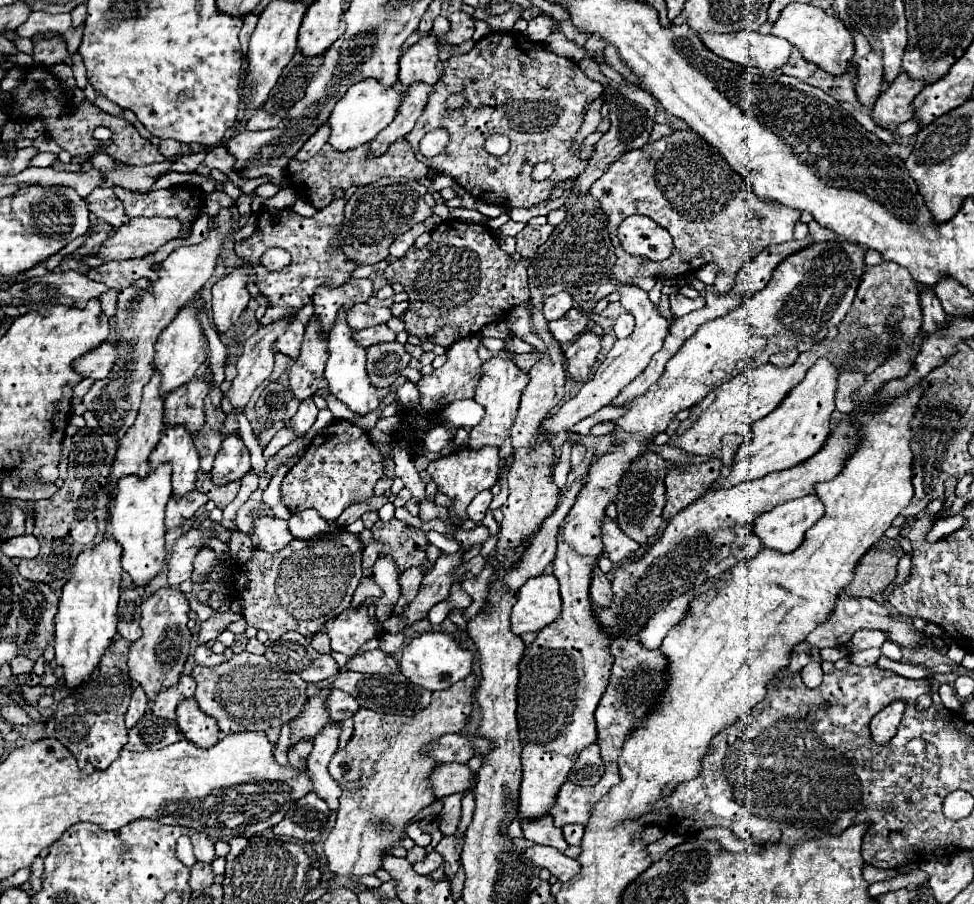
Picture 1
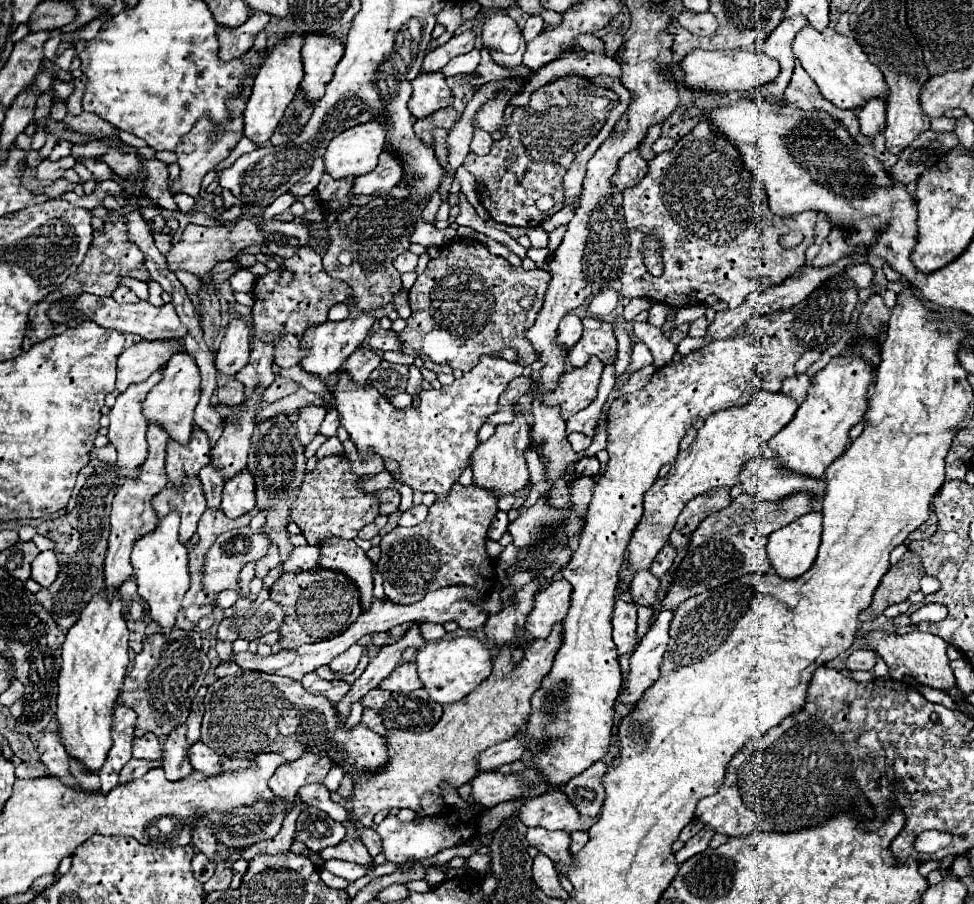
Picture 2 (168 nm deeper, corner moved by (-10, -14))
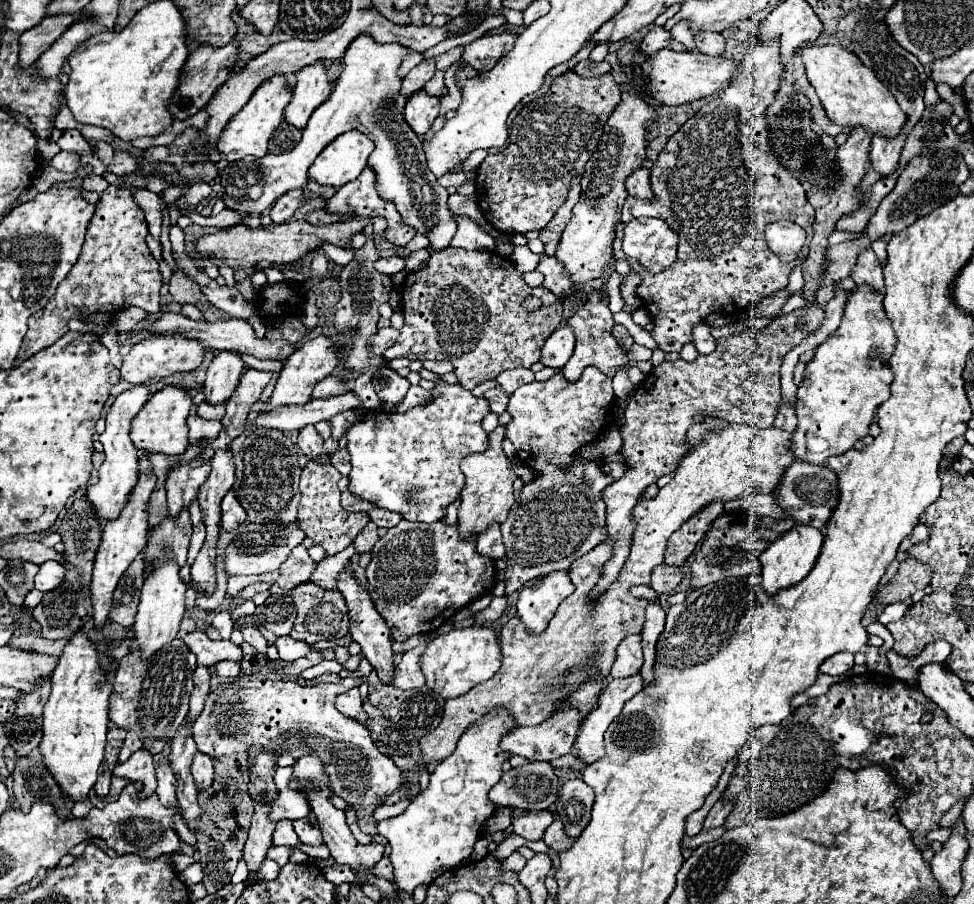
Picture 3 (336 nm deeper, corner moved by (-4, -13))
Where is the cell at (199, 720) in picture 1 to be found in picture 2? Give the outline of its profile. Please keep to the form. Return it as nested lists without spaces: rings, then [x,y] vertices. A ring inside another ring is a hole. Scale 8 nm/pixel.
[[[203,742],[191,746],[191,764],[203,776],[217,776],[221,772],[221,760],[219,760],[219,756],[215,754],[215,750],[205,746]]]

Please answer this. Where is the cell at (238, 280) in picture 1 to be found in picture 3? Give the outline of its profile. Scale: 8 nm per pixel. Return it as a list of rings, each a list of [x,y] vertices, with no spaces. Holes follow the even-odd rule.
[[[217,351],[205,377],[203,391],[207,395],[207,403],[225,403],[233,389],[239,383],[239,377],[243,373],[243,359],[235,351]]]

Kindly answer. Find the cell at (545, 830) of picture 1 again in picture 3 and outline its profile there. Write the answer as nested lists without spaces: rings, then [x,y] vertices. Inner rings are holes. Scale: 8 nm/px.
[[[529,811],[523,817],[513,819],[511,831],[525,837],[527,841],[539,841],[545,835],[545,829],[553,823],[551,811]]]

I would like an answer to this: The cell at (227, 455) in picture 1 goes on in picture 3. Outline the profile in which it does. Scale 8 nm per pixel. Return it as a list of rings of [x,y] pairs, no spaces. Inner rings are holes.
[[[229,491],[221,503],[221,527],[231,531],[235,529],[239,523],[243,523],[247,519],[245,509],[241,507],[241,503],[237,503],[237,497],[233,495],[233,491]]]

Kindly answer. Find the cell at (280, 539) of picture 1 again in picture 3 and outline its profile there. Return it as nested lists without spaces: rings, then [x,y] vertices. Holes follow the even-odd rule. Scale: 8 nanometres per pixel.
[[[349,545],[345,551],[337,553],[337,555],[327,555],[323,561],[315,563],[315,571],[311,575],[311,581],[317,583],[323,589],[337,589],[335,581],[337,581],[337,573],[341,571],[341,567],[345,567],[345,563],[355,555],[355,545]]]

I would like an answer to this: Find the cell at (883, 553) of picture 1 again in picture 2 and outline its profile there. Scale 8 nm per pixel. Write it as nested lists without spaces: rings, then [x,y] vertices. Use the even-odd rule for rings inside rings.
[[[907,550],[905,556],[895,566],[891,566],[891,570],[883,576],[879,588],[875,590],[871,606],[859,614],[859,620],[861,622],[873,620],[881,616],[887,606],[905,602],[909,594],[919,592],[919,580],[923,574],[925,570],[921,564],[921,556]]]

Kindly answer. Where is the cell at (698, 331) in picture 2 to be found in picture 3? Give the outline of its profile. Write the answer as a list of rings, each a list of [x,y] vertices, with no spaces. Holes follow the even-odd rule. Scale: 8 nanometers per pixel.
[[[699,323],[695,329],[693,329],[693,345],[697,347],[699,353],[711,353],[715,349],[715,339],[711,337],[709,333],[709,327],[705,323]]]

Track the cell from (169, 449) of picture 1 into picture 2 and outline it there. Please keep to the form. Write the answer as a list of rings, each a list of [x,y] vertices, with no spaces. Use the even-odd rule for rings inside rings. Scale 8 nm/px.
[[[185,480],[183,488],[163,488],[155,500],[153,508],[157,512],[157,518],[161,520],[169,512],[179,512],[181,516],[181,528],[179,528],[179,540],[181,544],[187,544],[191,536],[197,532],[197,522],[201,514],[207,510],[207,502],[203,500],[201,480]]]

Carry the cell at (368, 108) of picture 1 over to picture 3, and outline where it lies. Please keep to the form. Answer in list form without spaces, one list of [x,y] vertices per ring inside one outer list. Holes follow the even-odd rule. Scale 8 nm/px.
[[[347,131],[333,139],[309,167],[309,177],[321,185],[341,187],[355,181],[367,167],[373,141],[361,131]]]

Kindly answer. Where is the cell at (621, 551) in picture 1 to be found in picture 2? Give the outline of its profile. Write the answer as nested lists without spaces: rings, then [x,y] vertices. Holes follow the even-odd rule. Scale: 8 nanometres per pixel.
[[[637,572],[631,584],[631,594],[633,602],[639,606],[649,606],[655,608],[657,604],[657,590],[659,590],[659,580],[651,572]]]

